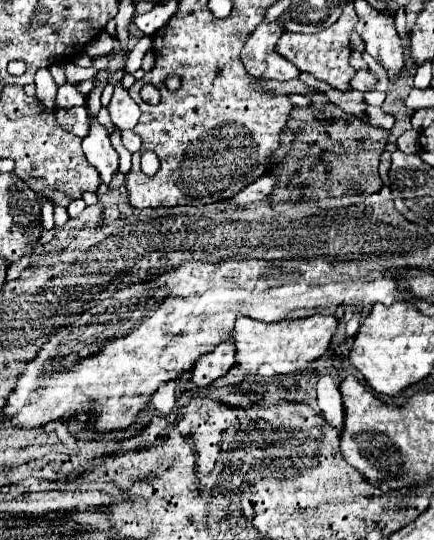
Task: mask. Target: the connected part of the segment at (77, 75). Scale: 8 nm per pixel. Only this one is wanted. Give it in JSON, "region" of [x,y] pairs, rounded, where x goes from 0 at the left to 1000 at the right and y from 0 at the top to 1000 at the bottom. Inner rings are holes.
{"region":[[[157,115],[152,119],[152,144],[161,156],[175,156],[175,152],[189,152],[189,148],[207,148],[226,137],[221,126],[184,126],[175,122],[171,115]]]}

